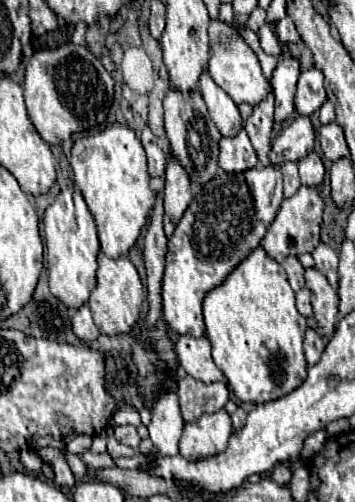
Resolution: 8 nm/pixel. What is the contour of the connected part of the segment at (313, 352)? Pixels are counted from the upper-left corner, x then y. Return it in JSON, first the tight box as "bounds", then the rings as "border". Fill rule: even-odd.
{"bounds":[304,329,326,365],"border":[[[308,329],[308,331],[306,331],[306,337],[304,337],[304,355],[306,355],[306,363],[308,363],[308,365],[314,365],[314,363],[320,359],[324,347],[326,347],[324,339],[322,339],[314,329]]]}

